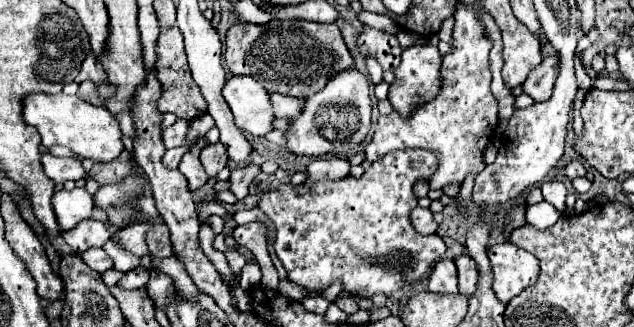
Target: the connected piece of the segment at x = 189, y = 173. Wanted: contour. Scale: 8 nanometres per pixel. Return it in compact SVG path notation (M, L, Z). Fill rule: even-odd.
M199 138L199 140L191 146L191 150L183 156L183 160L181 160L181 164L179 164L179 170L181 170L181 174L187 178L191 192L195 192L197 188L201 188L201 186L209 180L203 164L201 164L201 160L199 160L199 152L201 152L205 146L207 146L207 142L205 142L203 138Z

